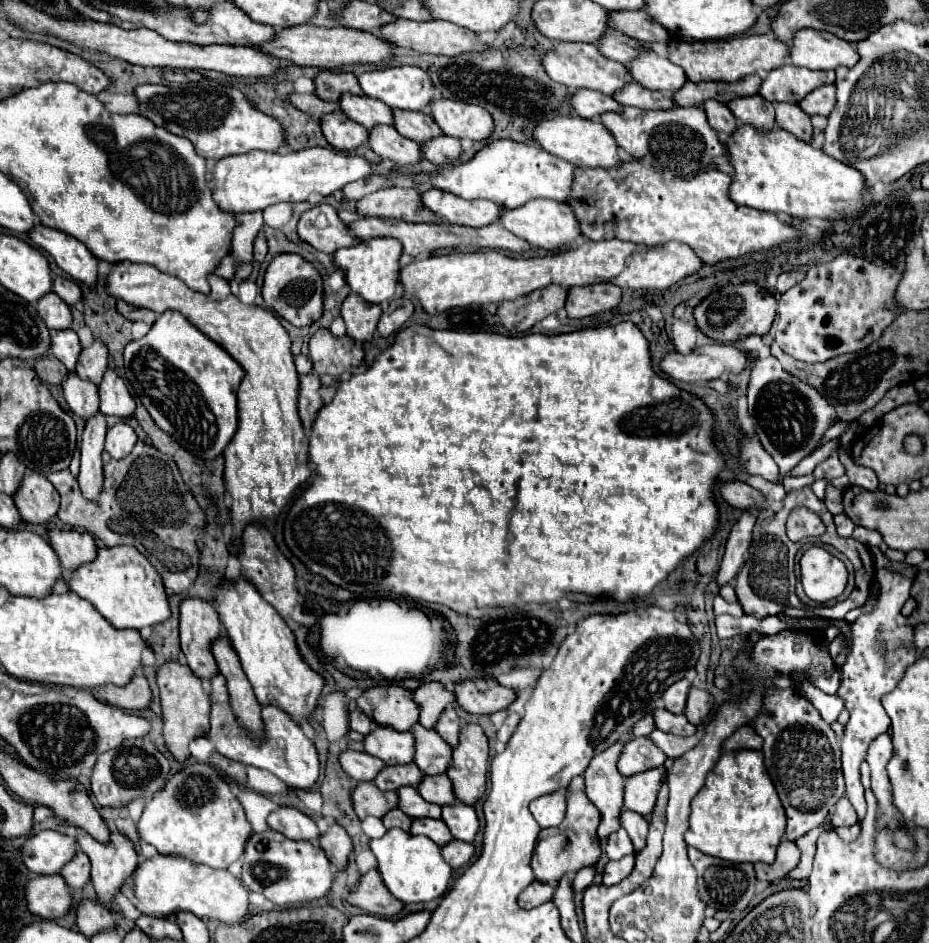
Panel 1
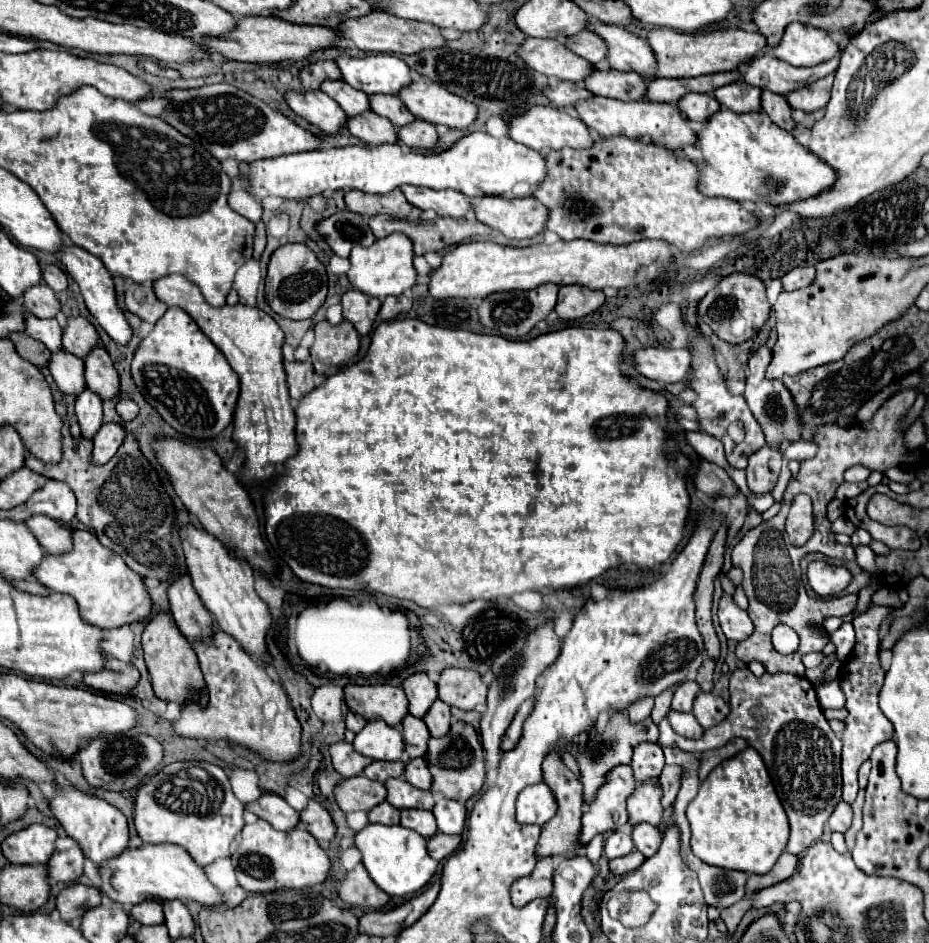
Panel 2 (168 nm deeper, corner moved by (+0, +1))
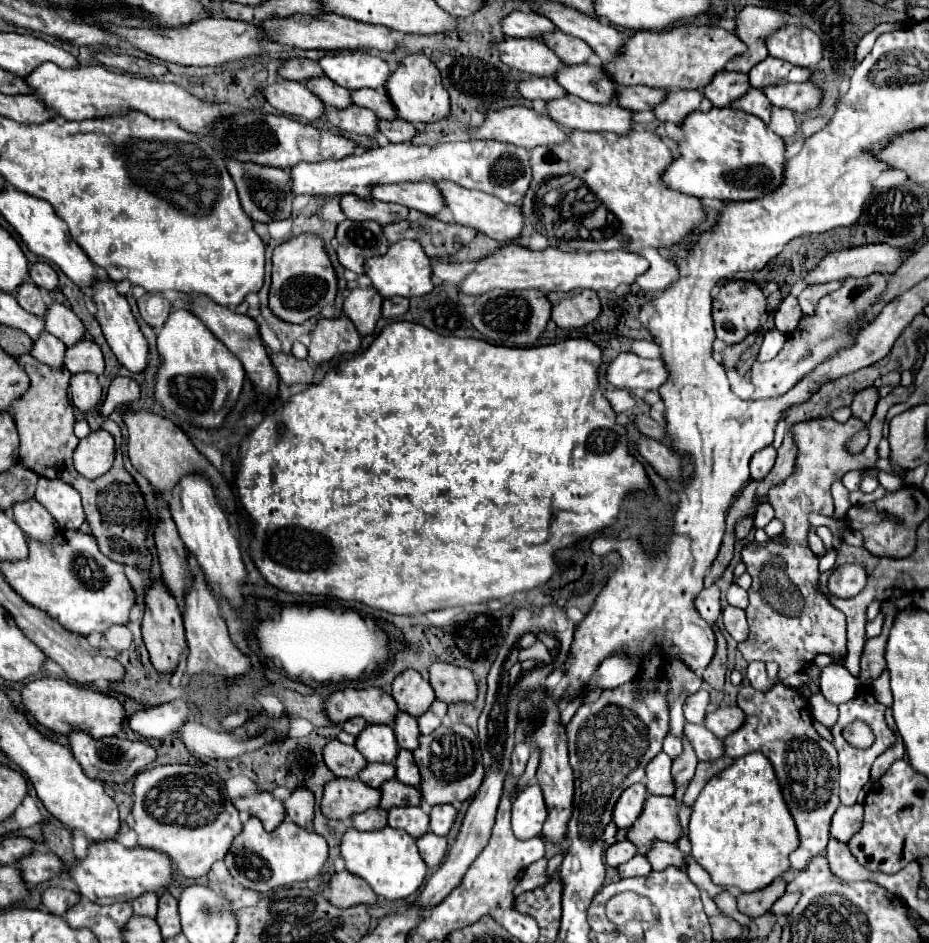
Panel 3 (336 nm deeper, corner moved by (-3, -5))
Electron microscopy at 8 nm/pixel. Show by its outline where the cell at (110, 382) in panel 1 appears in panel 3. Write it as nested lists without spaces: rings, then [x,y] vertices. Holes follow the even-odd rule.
[[[82,339],[80,343],[76,343],[72,347],[66,347],[64,367],[70,373],[90,371],[94,375],[102,375],[102,371],[104,371],[104,357],[102,357],[100,347],[94,341]]]

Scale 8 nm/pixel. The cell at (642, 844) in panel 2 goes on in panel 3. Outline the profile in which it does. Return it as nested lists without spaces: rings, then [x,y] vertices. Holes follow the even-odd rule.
[[[656,841],[652,845],[652,849],[648,851],[648,861],[652,865],[654,871],[662,871],[666,867],[680,867],[684,869],[686,867],[686,861],[684,861],[684,853],[680,853],[680,849],[676,845],[670,845],[670,843],[662,843],[662,841]]]

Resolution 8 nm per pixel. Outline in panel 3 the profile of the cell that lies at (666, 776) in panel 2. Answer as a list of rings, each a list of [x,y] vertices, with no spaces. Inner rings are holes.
[[[682,735],[682,745],[684,745],[684,751],[680,757],[674,759],[674,765],[672,765],[672,775],[674,775],[674,781],[678,787],[688,785],[692,781],[696,765],[698,765],[698,757],[696,757],[690,741],[684,735]]]

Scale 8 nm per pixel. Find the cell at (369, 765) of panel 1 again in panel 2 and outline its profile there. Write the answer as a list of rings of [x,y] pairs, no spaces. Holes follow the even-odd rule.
[[[341,741],[341,743],[335,743],[331,749],[331,759],[333,759],[333,767],[337,769],[337,773],[341,773],[345,779],[349,777],[357,777],[369,763],[373,763],[373,759],[369,757],[363,757],[361,753],[357,753],[353,749],[351,743],[347,741]]]

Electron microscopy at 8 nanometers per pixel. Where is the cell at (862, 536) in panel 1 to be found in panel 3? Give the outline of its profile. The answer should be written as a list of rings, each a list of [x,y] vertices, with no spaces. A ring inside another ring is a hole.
[[[814,529],[808,531],[808,547],[810,547],[810,551],[812,551],[814,555],[822,555],[822,553],[824,553],[824,543],[822,543],[822,539],[816,535]]]

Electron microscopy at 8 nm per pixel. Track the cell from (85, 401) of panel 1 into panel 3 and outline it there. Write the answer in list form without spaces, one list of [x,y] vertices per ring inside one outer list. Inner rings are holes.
[[[44,331],[44,333],[40,333],[40,337],[32,343],[30,355],[36,357],[40,363],[46,363],[46,365],[50,365],[50,367],[62,369],[62,367],[64,367],[64,351],[66,351],[64,343]]]

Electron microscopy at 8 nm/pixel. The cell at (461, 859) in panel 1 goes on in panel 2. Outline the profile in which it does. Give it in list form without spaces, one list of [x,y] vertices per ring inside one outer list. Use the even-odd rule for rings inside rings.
[[[437,833],[427,841],[429,847],[429,855],[435,861],[443,861],[449,855],[453,855],[459,847],[461,847],[461,837],[457,835],[445,835],[445,833]]]

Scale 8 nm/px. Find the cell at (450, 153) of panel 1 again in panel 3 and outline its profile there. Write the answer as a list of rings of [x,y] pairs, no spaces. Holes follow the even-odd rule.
[[[392,119],[392,121],[378,121],[378,131],[382,135],[386,135],[392,143],[402,143],[402,141],[410,141],[416,133],[416,129],[412,127],[412,123],[402,121],[402,119]]]

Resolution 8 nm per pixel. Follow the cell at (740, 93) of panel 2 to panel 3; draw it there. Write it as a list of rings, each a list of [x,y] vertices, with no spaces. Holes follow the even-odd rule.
[[[720,71],[720,75],[716,75],[704,87],[704,97],[708,97],[714,107],[728,107],[736,97],[742,97],[748,89],[748,75]]]

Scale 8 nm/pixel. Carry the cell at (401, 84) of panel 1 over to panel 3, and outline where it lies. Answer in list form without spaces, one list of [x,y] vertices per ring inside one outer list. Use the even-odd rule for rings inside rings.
[[[338,51],[324,55],[318,65],[322,67],[326,77],[350,91],[362,87],[384,89],[384,83],[392,73],[386,61],[366,51]]]

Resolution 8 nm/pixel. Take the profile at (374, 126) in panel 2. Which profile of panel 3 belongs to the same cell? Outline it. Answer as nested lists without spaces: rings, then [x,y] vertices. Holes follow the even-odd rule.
[[[350,105],[348,109],[326,107],[324,117],[340,131],[368,135],[368,137],[374,137],[378,133],[378,117],[370,109],[358,105]]]

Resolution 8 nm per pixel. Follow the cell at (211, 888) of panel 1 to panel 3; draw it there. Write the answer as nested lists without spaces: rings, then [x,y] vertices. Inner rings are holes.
[[[114,839],[90,843],[86,857],[78,859],[76,863],[72,863],[66,869],[70,879],[78,885],[78,893],[98,905],[110,905],[110,903],[118,903],[118,901],[130,903],[136,897],[140,897],[142,893],[148,893],[148,891],[156,893],[160,889],[168,889],[172,871],[174,871],[174,867],[172,867],[168,855],[142,847],[142,845],[128,849]]]

